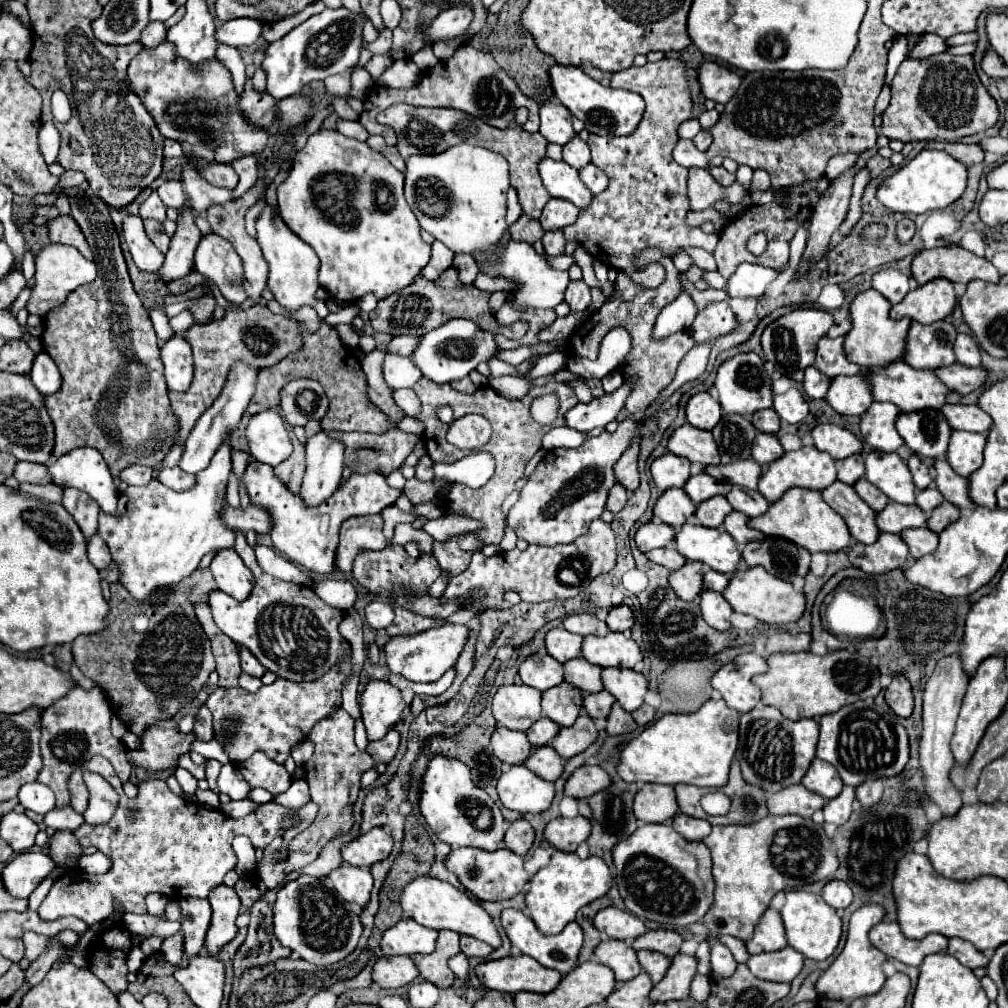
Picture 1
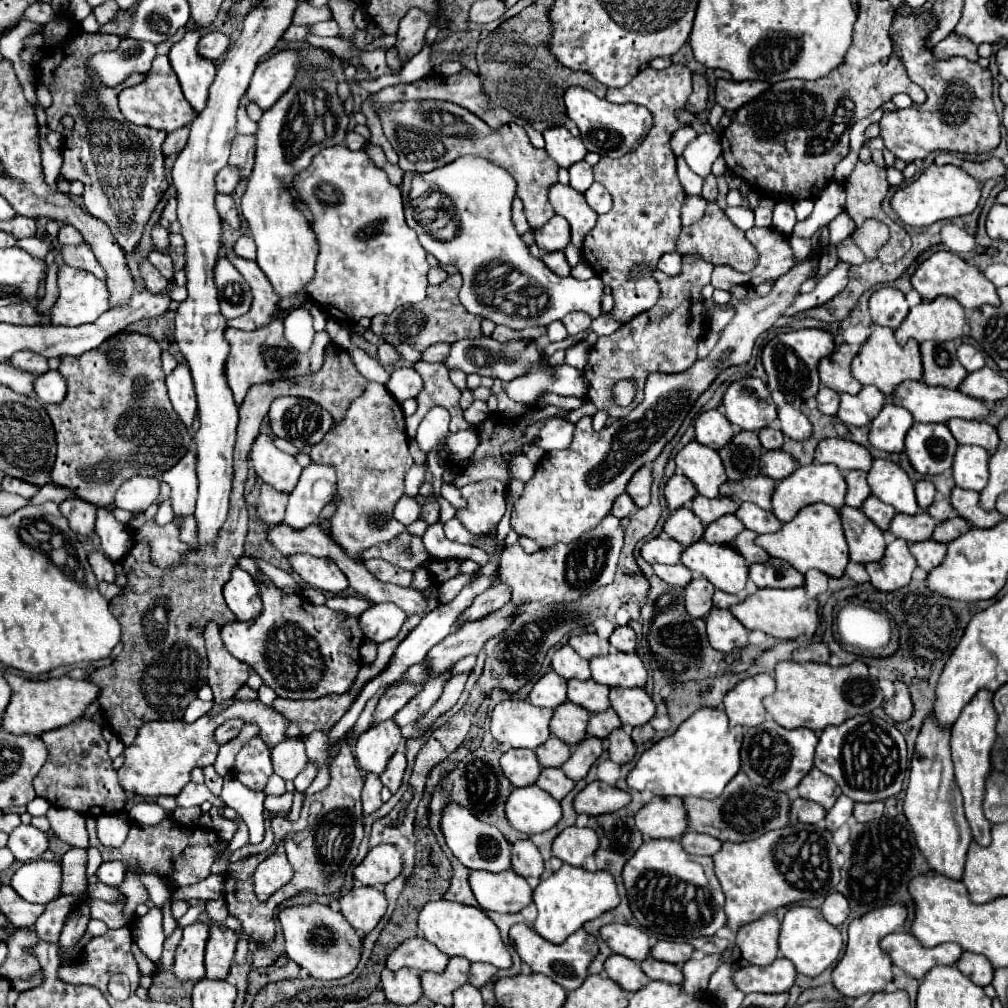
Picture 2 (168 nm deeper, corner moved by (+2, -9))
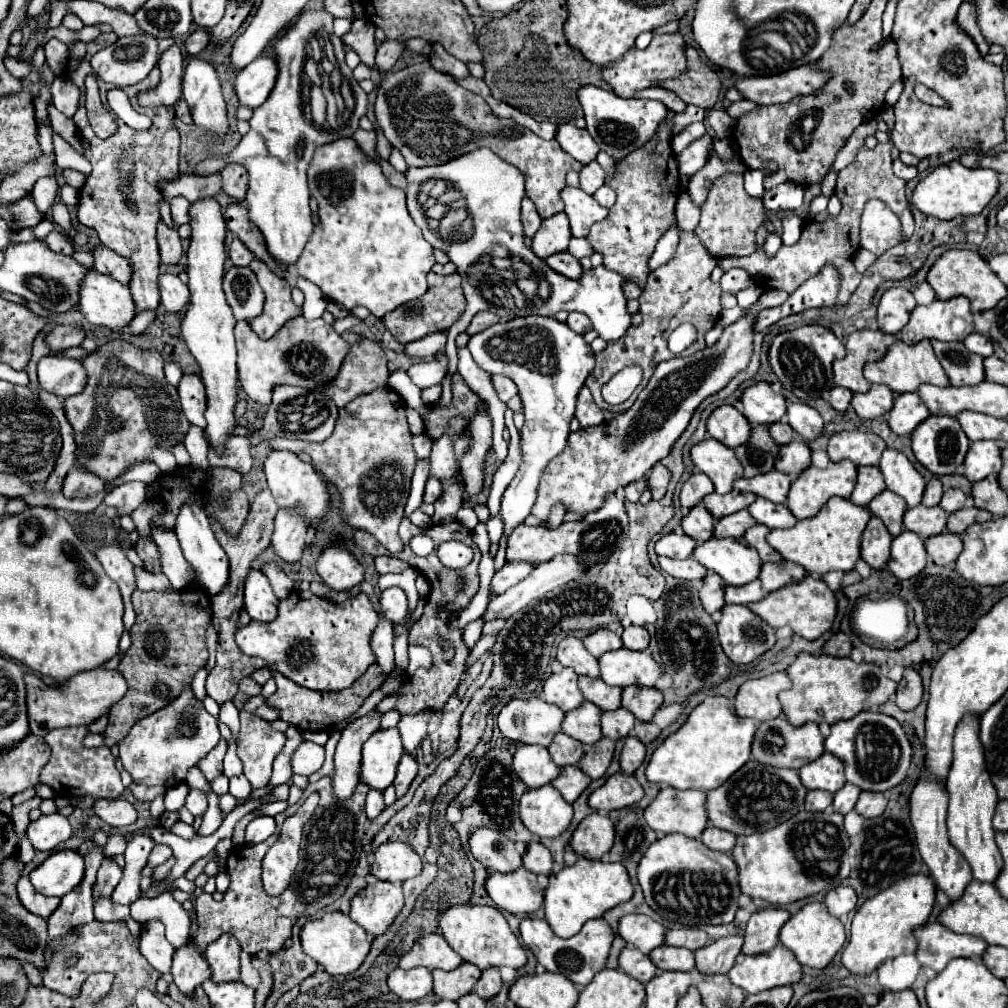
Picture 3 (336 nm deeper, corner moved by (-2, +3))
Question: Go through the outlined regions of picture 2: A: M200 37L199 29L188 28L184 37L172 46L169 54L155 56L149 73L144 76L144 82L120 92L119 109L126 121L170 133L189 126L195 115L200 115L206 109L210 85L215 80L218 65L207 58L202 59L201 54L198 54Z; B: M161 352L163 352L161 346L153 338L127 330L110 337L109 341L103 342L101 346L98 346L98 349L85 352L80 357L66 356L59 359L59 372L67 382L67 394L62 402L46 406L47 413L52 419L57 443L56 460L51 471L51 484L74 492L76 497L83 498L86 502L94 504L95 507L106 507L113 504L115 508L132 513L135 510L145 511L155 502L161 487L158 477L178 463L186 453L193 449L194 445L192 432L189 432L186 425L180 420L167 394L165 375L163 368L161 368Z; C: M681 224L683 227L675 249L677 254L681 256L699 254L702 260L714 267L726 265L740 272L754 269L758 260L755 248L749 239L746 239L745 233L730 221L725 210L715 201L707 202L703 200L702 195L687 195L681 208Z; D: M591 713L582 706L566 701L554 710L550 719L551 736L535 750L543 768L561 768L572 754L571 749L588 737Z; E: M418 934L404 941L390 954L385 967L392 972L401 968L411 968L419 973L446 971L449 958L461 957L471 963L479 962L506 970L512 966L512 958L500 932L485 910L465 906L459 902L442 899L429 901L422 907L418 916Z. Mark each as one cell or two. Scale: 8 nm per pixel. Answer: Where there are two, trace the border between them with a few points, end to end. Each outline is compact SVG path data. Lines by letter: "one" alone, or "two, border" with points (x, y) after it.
A: two, border (167, 54), (181, 92), (195, 114)
B: two, border (157, 478), (148, 475), (133, 475), (115, 492), (113, 503)
C: two, border (707, 202), (701, 217), (692, 225), (683, 227)
D: two, border (551, 735), (554, 735), (571, 748)
E: two, border (418, 934), (420, 933), (431, 941), (449, 957)

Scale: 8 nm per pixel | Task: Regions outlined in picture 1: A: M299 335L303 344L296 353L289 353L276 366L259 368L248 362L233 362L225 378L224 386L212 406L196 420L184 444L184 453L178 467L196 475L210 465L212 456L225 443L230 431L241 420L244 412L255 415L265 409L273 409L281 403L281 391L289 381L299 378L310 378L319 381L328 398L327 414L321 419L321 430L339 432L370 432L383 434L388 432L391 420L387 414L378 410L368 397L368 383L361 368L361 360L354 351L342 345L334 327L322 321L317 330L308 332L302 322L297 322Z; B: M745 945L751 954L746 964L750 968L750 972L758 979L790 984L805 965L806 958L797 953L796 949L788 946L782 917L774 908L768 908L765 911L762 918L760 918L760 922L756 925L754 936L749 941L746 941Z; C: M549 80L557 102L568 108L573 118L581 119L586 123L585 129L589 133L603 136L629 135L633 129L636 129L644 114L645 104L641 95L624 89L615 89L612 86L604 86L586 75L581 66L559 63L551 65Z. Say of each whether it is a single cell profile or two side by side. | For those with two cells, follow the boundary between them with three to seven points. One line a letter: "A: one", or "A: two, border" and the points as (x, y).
A: two, border (261, 368), (256, 380), (255, 392), (249, 399), (246, 411)
B: two, border (787, 946), (778, 950), (764, 951), (751, 955)
C: one

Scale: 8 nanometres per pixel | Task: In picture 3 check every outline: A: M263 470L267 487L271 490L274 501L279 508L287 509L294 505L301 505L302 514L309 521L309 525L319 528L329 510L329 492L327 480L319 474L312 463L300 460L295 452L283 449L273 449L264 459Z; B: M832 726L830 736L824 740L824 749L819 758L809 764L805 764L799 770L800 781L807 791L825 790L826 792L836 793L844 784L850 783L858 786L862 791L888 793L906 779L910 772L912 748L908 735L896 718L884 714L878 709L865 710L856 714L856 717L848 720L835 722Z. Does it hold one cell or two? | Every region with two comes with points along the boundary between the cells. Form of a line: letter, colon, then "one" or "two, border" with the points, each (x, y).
A: one
B: two, border (825, 751), (832, 753), (843, 764), (844, 778), (847, 782)

